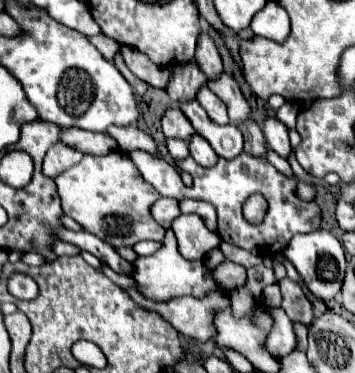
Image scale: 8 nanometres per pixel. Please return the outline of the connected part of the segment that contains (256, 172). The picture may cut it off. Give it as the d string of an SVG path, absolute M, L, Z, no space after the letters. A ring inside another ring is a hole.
M242 151L240 157L234 157L234 159L220 157L214 167L202 167L192 157L186 157L186 159L176 161L176 167L180 171L188 171L192 175L192 179L194 179L192 199L208 201L214 205L214 209L218 213L218 235L226 243L248 249L260 257L274 257L288 247L288 241L296 233L310 233L310 231L320 229L322 211L316 205L316 201L298 199L298 195L296 195L298 179L282 175L264 157L256 157L256 155ZM254 193L264 195L264 199L268 201L268 213L260 225L250 225L242 217L242 205Z

